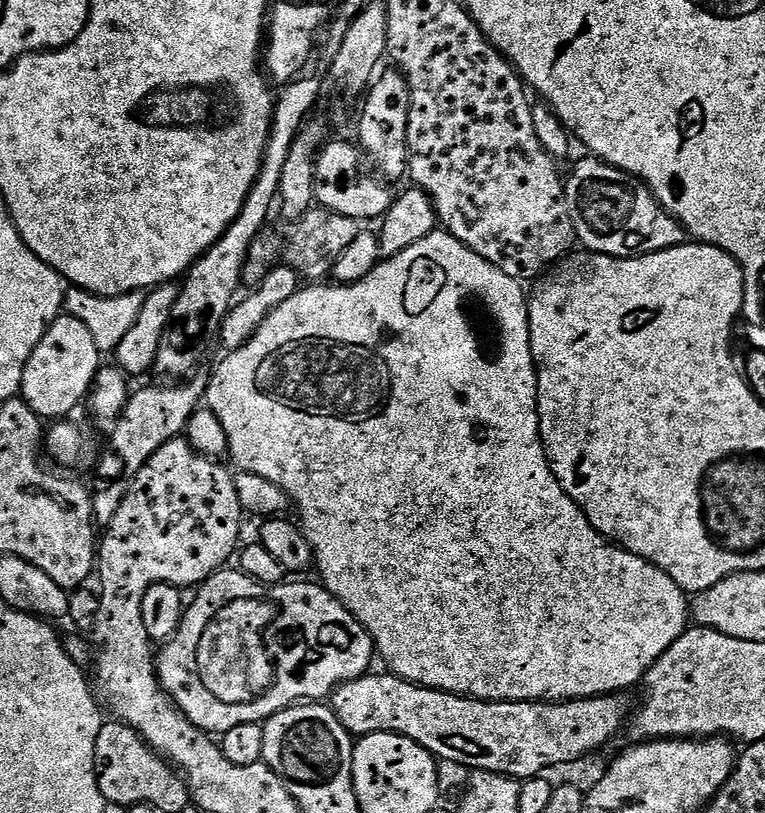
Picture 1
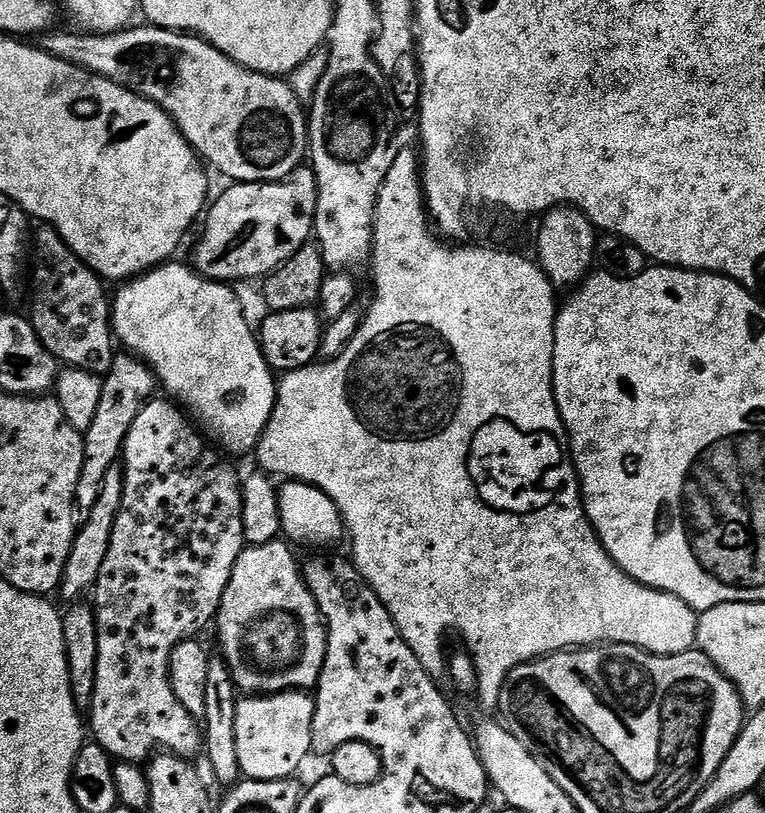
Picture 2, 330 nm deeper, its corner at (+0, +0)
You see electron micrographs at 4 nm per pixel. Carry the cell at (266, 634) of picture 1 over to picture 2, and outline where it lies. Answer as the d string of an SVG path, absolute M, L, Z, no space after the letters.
M279 539L268 544L245 547L222 594L220 609L214 621L214 628L220 631L219 655L228 663L228 673L241 693L271 696L274 692L312 690L320 681L326 658L328 629L324 626L320 607L306 586L301 565L298 560L296 564L296 556L291 550L287 543Z

